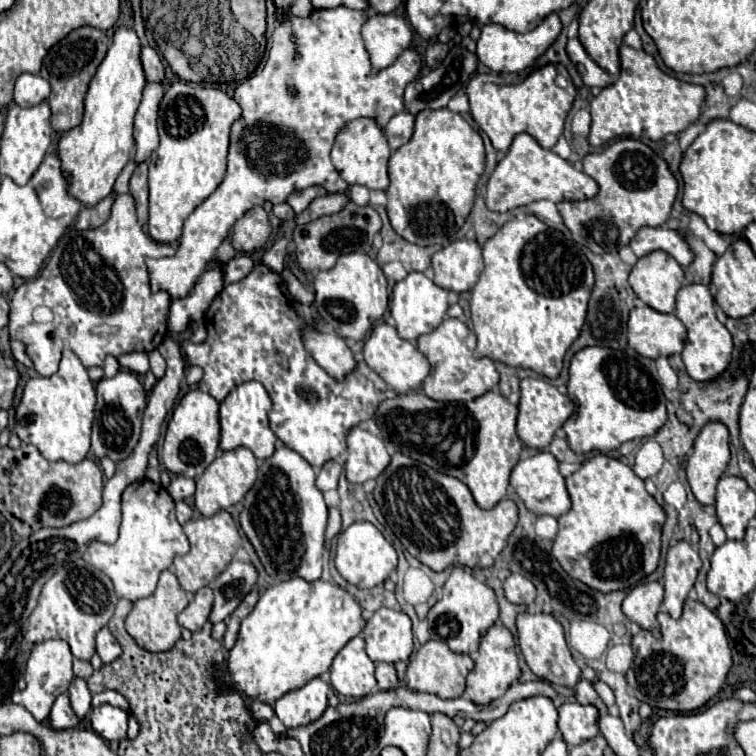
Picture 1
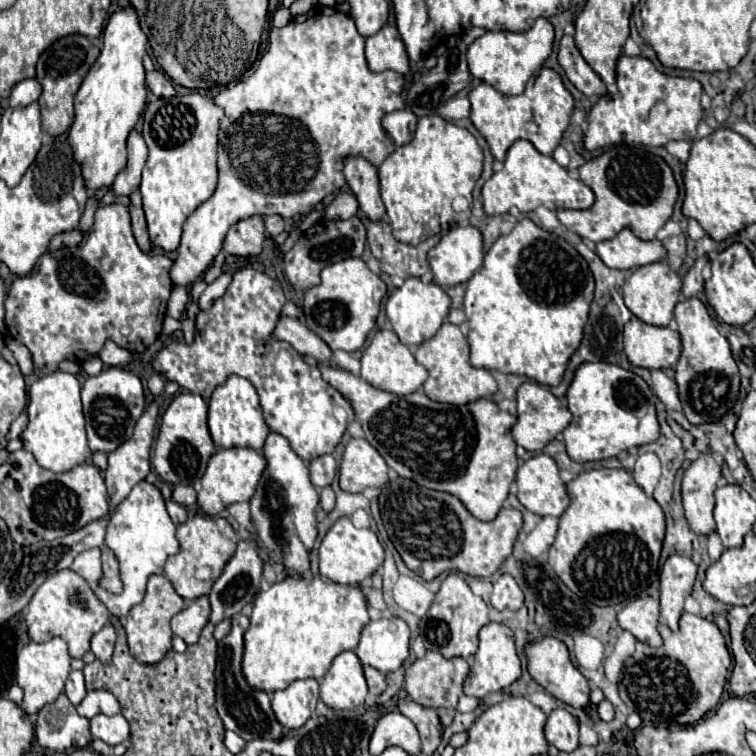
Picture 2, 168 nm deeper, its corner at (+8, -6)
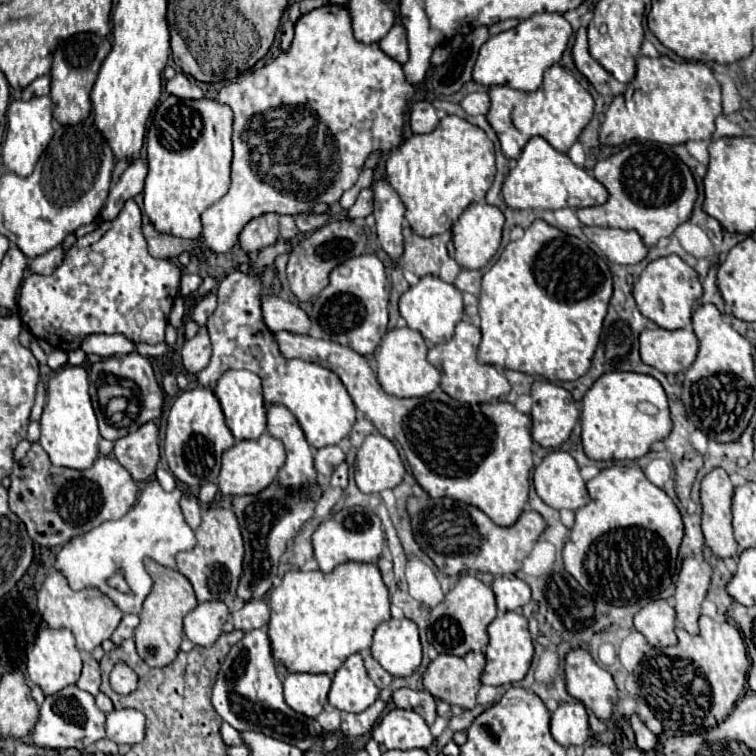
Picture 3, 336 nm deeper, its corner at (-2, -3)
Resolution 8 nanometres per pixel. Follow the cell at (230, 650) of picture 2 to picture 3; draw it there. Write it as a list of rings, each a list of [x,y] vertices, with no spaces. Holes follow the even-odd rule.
[[[263,629],[247,631],[243,641],[239,641],[225,657],[221,671],[217,675],[211,703],[215,711],[231,727],[239,731],[259,731],[269,737],[281,739],[299,747],[303,753],[315,751],[323,743],[325,729],[317,719],[307,719],[287,707],[283,699],[283,685],[275,673],[275,661],[271,655],[271,641]]]

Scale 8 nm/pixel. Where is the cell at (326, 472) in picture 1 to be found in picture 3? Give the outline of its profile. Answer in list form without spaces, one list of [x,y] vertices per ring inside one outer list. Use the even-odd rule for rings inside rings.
[[[327,445],[317,449],[315,453],[315,469],[323,475],[323,477],[331,477],[331,473],[335,471],[335,467],[345,459],[345,453],[341,451],[339,445]]]

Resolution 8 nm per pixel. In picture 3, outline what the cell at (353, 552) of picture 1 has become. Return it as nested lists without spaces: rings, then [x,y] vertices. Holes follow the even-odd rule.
[[[349,507],[341,509],[335,515],[331,515],[327,521],[323,521],[313,537],[313,555],[323,573],[333,571],[337,565],[345,561],[357,561],[357,563],[375,563],[381,557],[385,537],[381,531],[381,521],[375,513],[363,509],[363,507]]]

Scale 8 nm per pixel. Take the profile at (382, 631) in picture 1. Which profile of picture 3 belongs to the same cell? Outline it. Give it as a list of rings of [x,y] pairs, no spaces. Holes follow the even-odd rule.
[[[389,619],[375,629],[371,655],[393,677],[409,677],[421,665],[419,629],[411,619]]]

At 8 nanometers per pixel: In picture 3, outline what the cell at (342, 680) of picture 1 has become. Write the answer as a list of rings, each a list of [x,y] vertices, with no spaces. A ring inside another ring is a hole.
[[[351,655],[335,673],[329,703],[339,711],[361,713],[377,699],[377,687],[369,679],[363,657]]]

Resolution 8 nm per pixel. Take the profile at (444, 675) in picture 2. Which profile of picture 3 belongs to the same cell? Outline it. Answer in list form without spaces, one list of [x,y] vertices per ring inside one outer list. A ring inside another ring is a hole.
[[[467,653],[465,657],[439,655],[429,663],[423,675],[423,685],[433,697],[463,709],[473,709],[477,705],[477,691],[481,689],[479,677],[483,667],[483,653]]]

